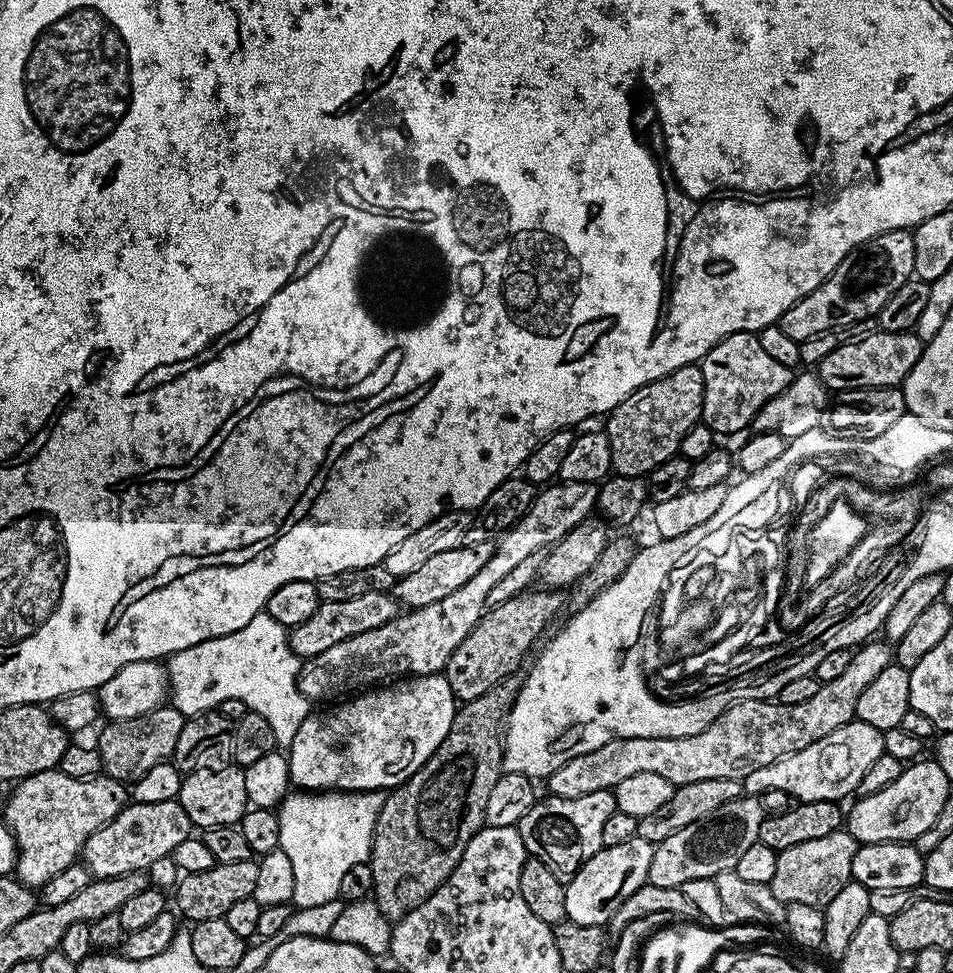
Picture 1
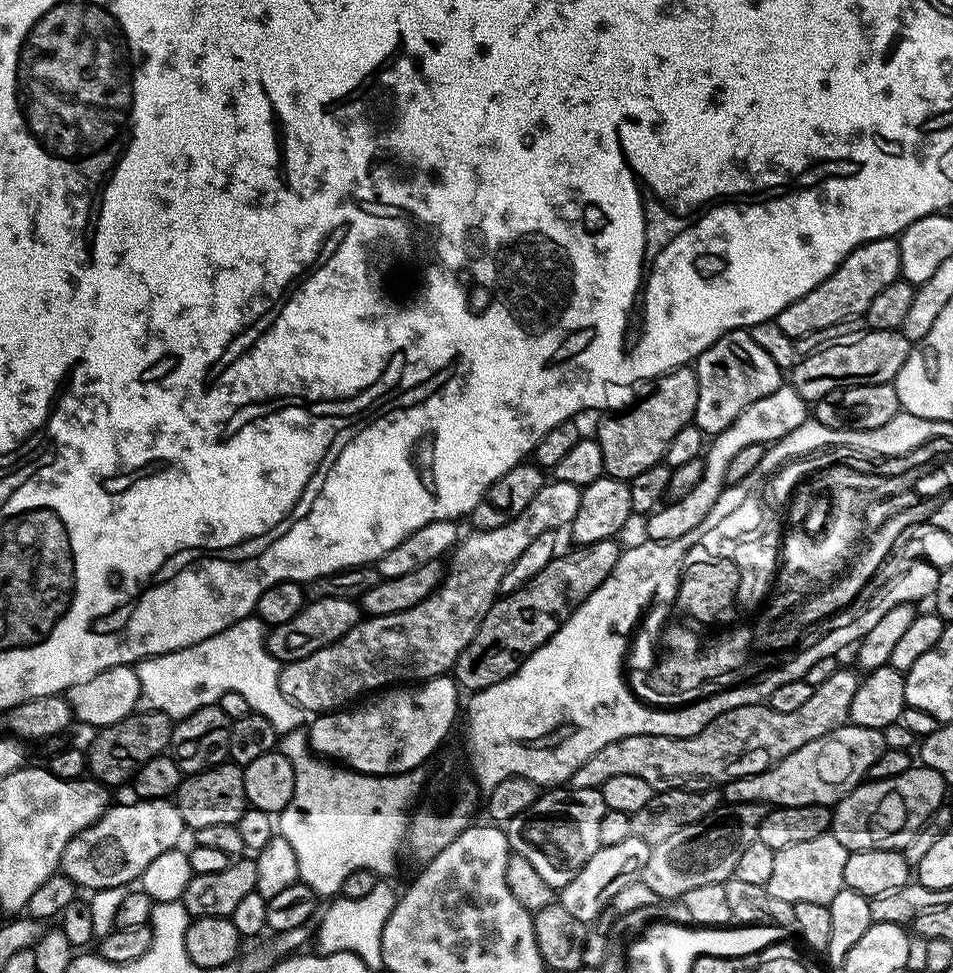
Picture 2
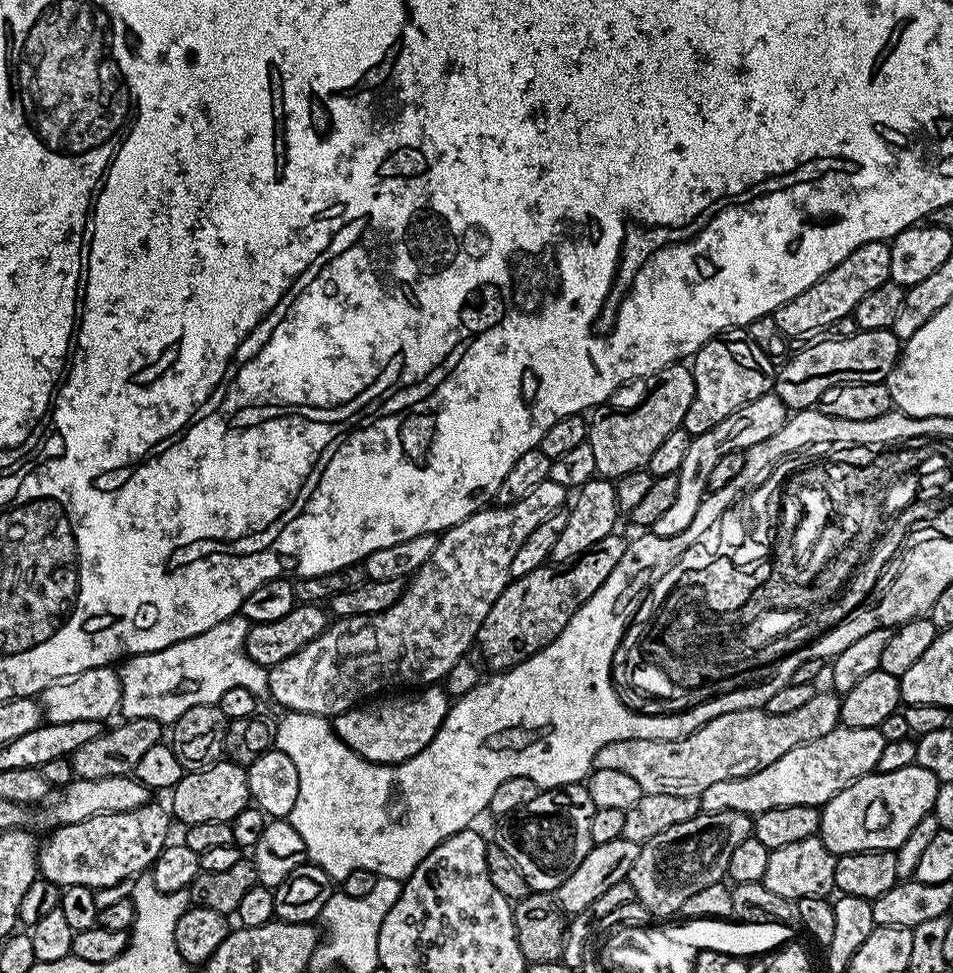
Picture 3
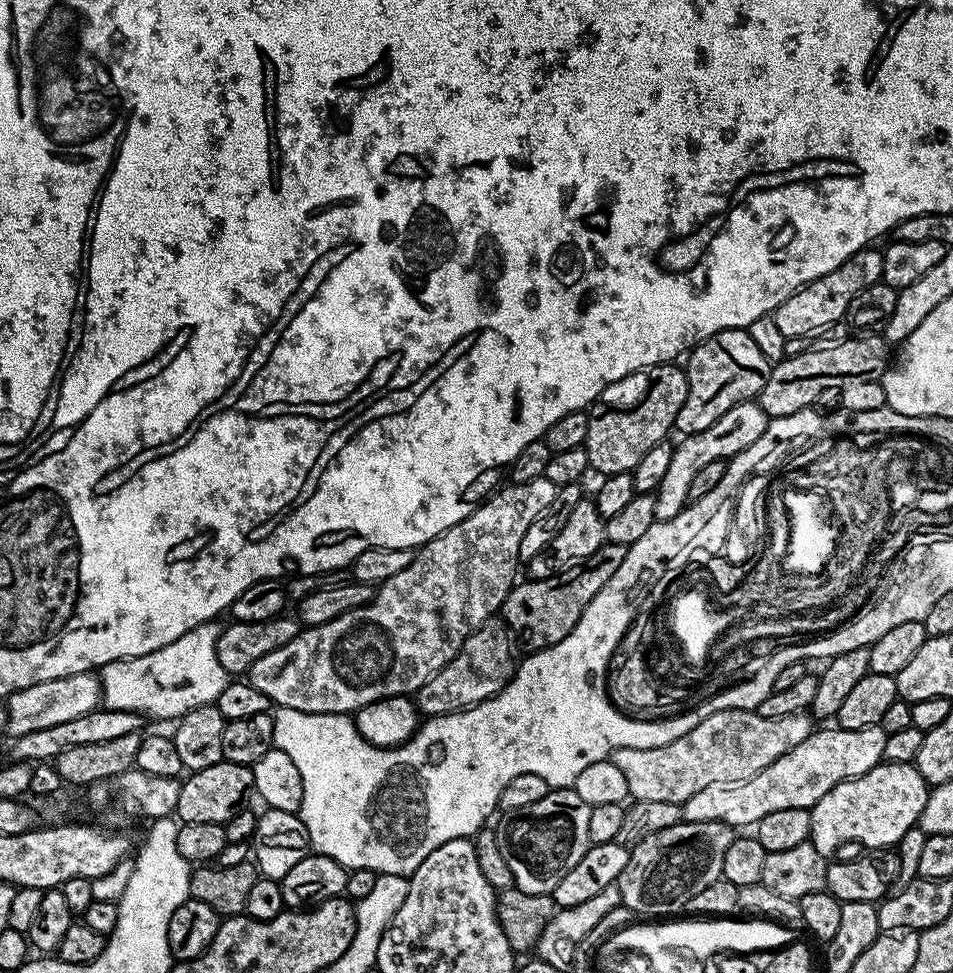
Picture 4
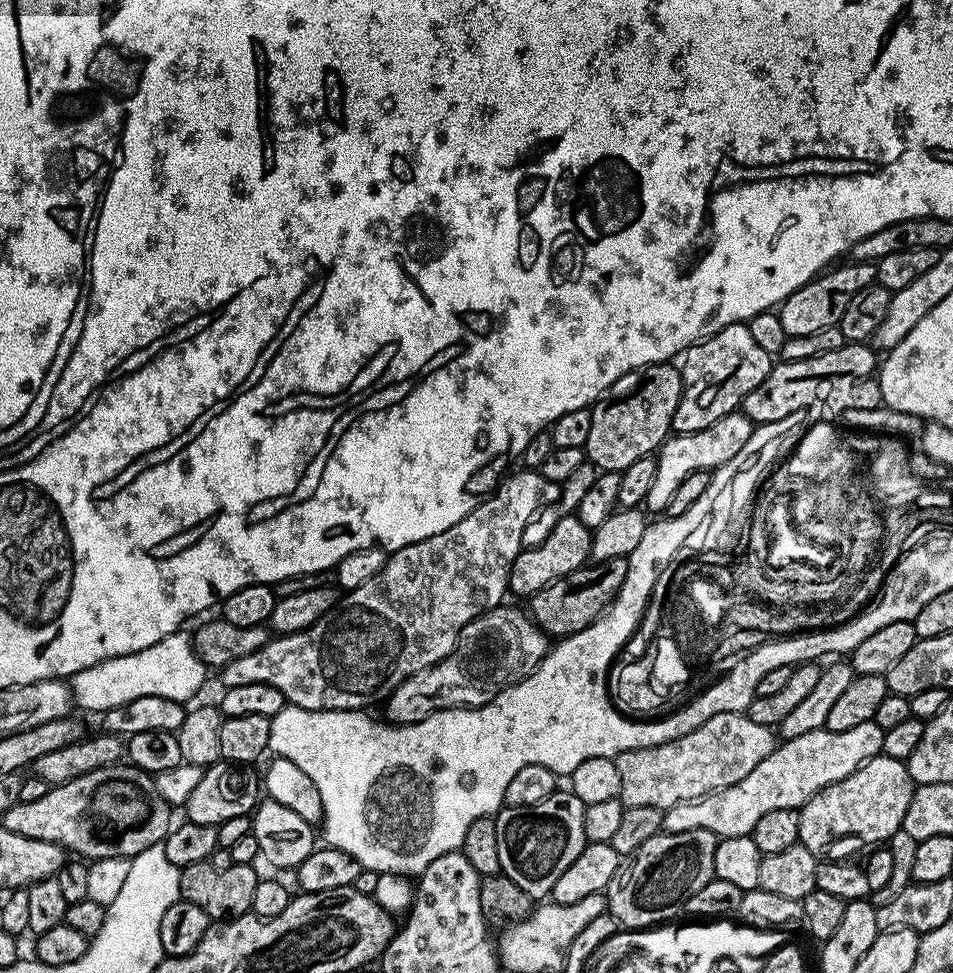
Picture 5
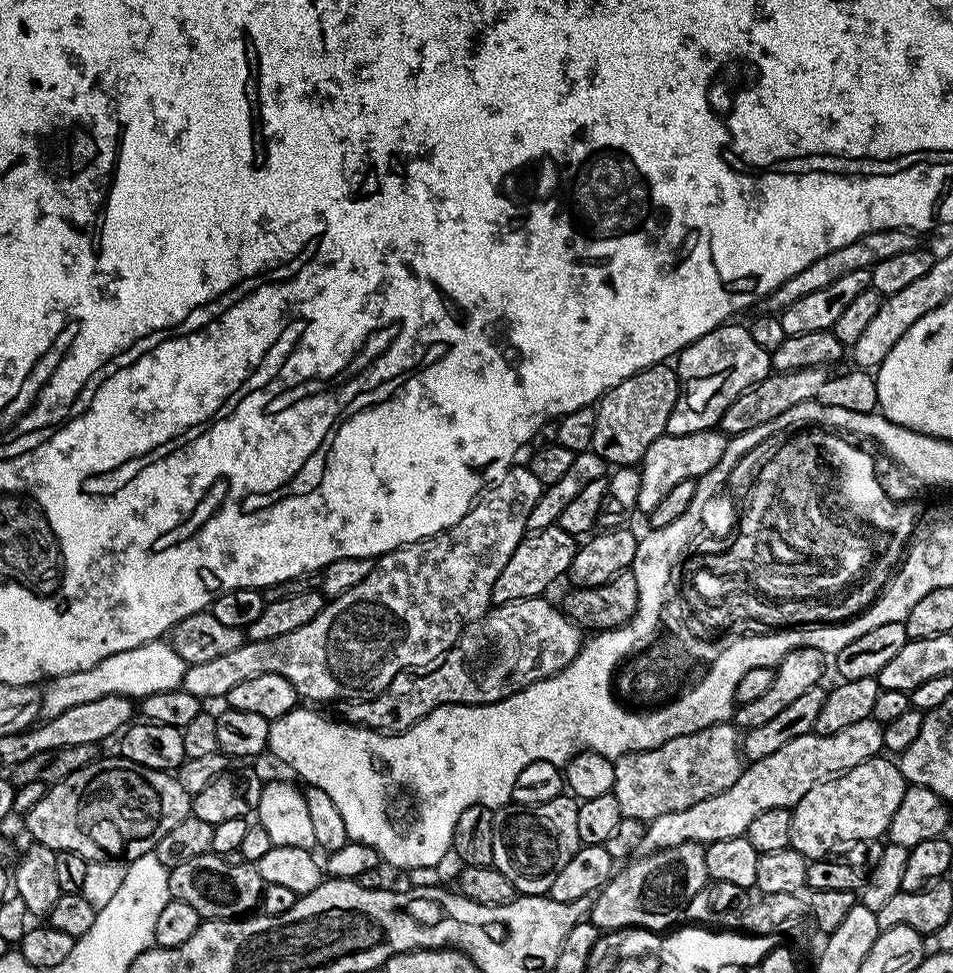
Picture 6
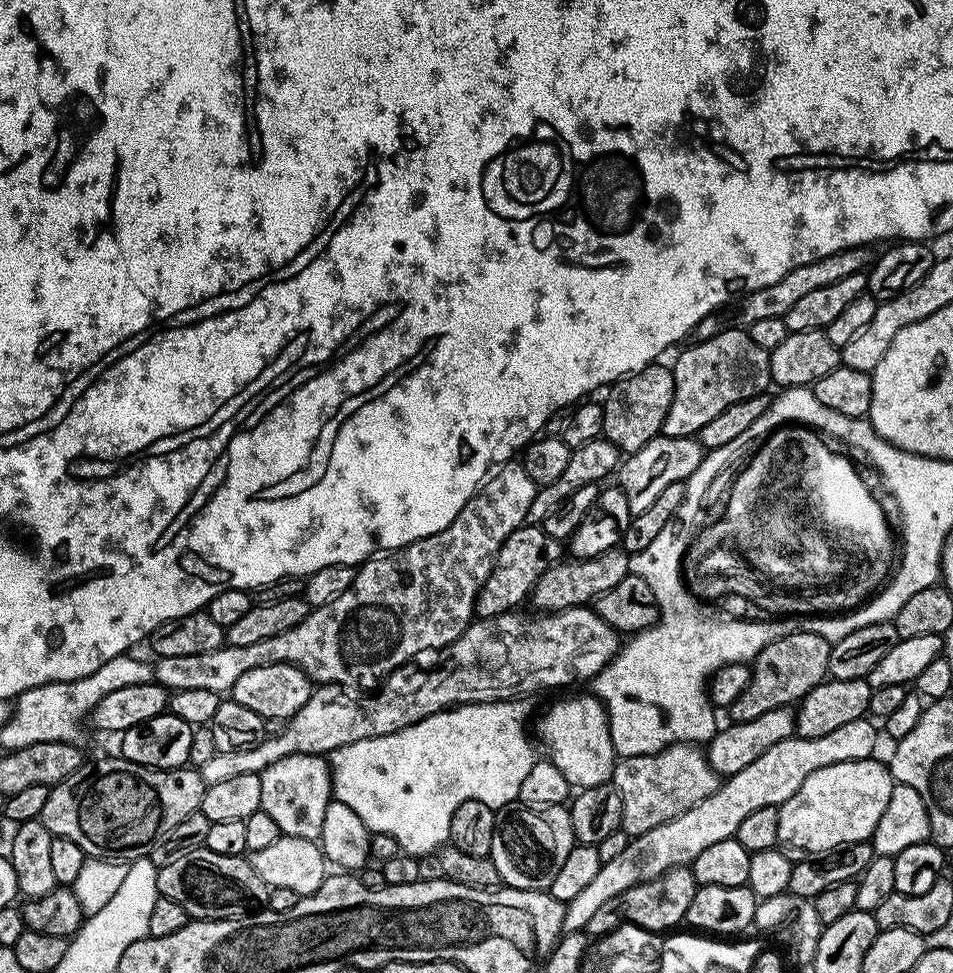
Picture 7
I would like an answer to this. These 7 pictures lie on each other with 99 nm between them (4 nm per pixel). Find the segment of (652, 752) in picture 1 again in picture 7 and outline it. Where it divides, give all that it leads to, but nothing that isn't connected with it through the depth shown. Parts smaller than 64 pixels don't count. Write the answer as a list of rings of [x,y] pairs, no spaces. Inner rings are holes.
[[[671,744],[654,754],[638,754],[617,759],[611,783],[622,798],[621,829],[629,836],[641,836],[678,814],[686,814],[698,802],[710,798],[719,790],[721,777],[710,766],[705,749],[695,744]]]

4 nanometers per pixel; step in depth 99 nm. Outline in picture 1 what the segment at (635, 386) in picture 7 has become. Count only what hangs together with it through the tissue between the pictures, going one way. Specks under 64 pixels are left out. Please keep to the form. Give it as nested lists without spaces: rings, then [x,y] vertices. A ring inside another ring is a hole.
[[[699,363],[668,372],[650,384],[634,390],[612,412],[607,413],[612,472],[617,476],[647,477],[662,462],[679,453],[686,430],[701,423],[704,383]]]

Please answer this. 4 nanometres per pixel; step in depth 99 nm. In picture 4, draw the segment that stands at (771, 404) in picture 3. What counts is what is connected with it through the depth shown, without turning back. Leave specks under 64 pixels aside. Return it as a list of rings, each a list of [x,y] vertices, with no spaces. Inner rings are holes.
[[[755,399],[744,400],[738,406],[726,410],[726,414],[722,414],[722,418],[714,422],[714,426],[696,432],[693,436],[684,436],[681,444],[675,445],[674,459],[670,462],[670,467],[654,494],[657,521],[663,522],[674,518],[686,507],[689,503],[690,482],[694,482],[694,477],[697,476],[698,470],[702,470],[702,466],[715,460],[727,461],[742,450],[746,450],[746,446],[754,446],[754,442],[765,438],[769,419]]]

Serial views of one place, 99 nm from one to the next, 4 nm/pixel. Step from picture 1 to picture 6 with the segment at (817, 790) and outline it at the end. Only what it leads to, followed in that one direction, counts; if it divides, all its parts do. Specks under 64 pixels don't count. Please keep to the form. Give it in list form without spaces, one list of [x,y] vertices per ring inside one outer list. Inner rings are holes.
[[[873,719],[854,722],[854,726],[838,730],[838,734],[809,734],[794,738],[794,742],[786,742],[782,750],[774,750],[774,754],[766,758],[751,761],[741,772],[738,782],[722,790],[722,794],[694,802],[694,806],[686,806],[686,810],[674,810],[674,814],[662,814],[662,818],[647,821],[639,851],[644,854],[657,852],[670,846],[682,846],[682,842],[707,846],[722,838],[743,836],[750,821],[762,814],[762,810],[793,809],[802,794],[815,784],[831,780],[833,776],[839,776],[883,752],[884,725]]]

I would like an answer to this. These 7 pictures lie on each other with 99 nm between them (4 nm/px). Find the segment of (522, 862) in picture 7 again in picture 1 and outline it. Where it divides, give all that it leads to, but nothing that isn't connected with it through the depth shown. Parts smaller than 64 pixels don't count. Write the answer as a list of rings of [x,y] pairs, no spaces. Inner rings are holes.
[[[611,791],[582,794],[582,798],[558,798],[551,794],[545,797],[545,800],[544,797],[537,799],[532,809],[520,819],[520,837],[531,859],[546,862],[558,877],[570,878],[599,848],[604,847],[602,829],[606,826],[606,818],[616,811],[616,798]]]

